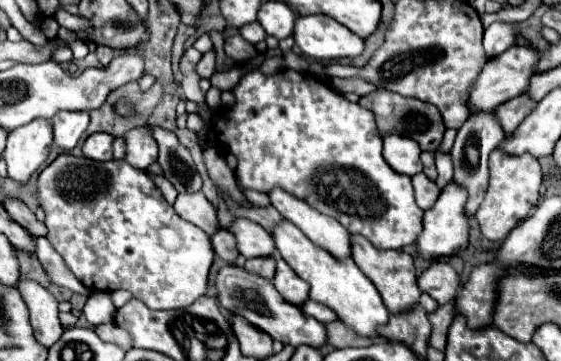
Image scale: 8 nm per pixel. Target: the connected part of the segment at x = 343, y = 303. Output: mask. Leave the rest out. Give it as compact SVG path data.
M281 219L271 231L273 231L271 235L275 239L275 245L279 247L281 257L303 281L311 285L309 299L337 311L341 321L347 327L353 327L353 331L357 331L359 335L363 337L377 335L377 325L385 325L385 321L389 319L389 311L383 305L381 295L375 289L375 285L361 273L361 269L353 263L351 257L335 259L329 251L311 243L307 235L303 235L303 231L293 227L293 223L289 223L287 219Z

